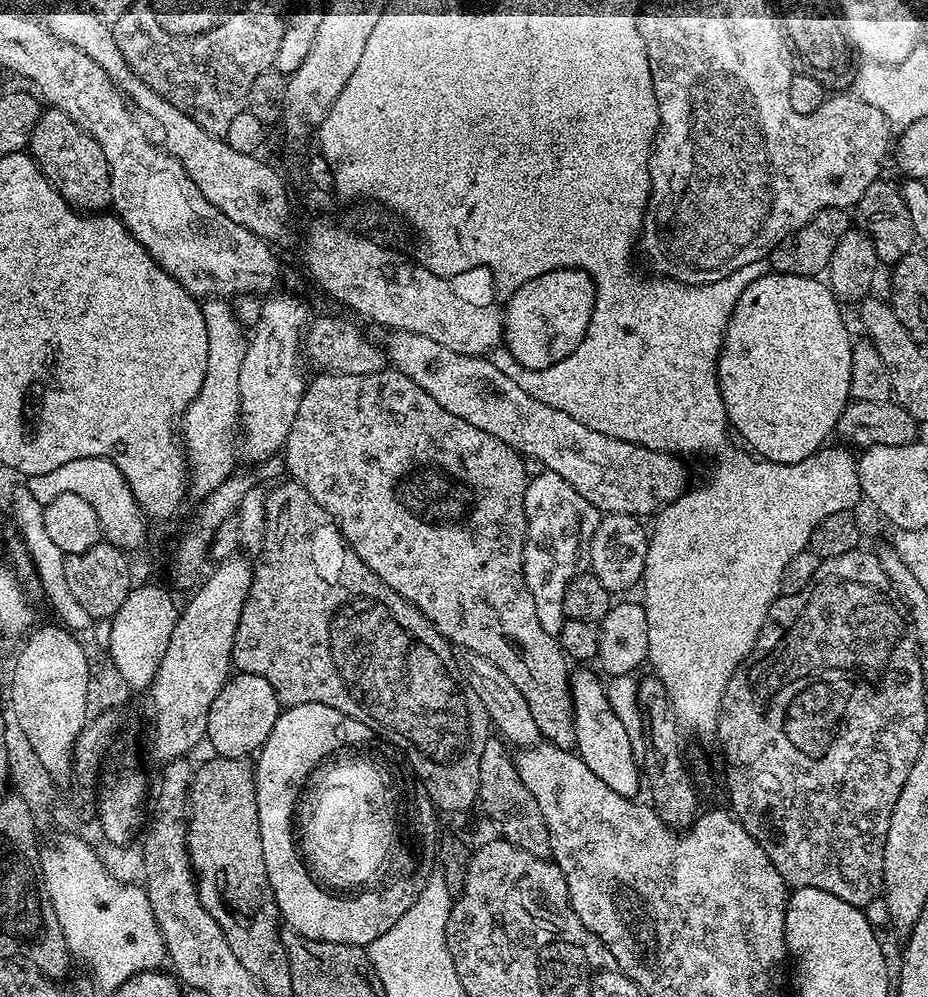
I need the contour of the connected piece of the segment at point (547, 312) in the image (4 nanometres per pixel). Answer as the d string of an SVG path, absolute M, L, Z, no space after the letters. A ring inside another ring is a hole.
M563 268L562 270L550 270L514 290L507 297L508 305L502 308L502 327L504 330L503 347L507 355L513 356L521 368L530 370L546 370L562 358L566 358L582 342L582 338L588 334L596 287L588 273L577 268Z

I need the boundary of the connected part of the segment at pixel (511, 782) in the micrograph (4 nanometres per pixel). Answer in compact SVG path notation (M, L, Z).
M489 738L486 742L486 746L482 750L482 762L478 762L478 782L480 783L480 795L478 797L479 807L484 807L484 810L482 810L483 815L492 819L494 824L497 826L499 839L510 842L511 844L513 844L514 846L518 846L522 850L526 850L531 856L535 856L537 858L551 857L552 847L550 846L550 830L546 830L546 818L542 818L542 810L538 810L538 802L534 802L534 794L530 794L530 790L526 790L526 782L522 782L522 778L518 774L515 759L513 759L513 757L510 755L510 752L508 756L508 752L504 748L508 749L503 739Z

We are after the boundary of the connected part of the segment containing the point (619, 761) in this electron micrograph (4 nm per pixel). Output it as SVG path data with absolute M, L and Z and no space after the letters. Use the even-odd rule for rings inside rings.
M573 671L570 676L572 717L576 731L575 751L582 758L582 762L586 762L586 766L590 766L590 770L594 770L594 774L598 774L598 778L602 778L602 782L606 782L606 786L614 790L614 794L622 794L629 798L639 797L639 792L642 792L641 765L631 750L625 727L610 708L605 692L605 681L595 671L593 672Z

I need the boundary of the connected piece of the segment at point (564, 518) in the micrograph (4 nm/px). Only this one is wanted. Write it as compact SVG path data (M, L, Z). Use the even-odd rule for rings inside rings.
M545 471L529 479L524 491L524 581L534 598L538 622L546 634L559 637L565 622L562 598L566 586L589 567L590 542L601 513L558 474Z

